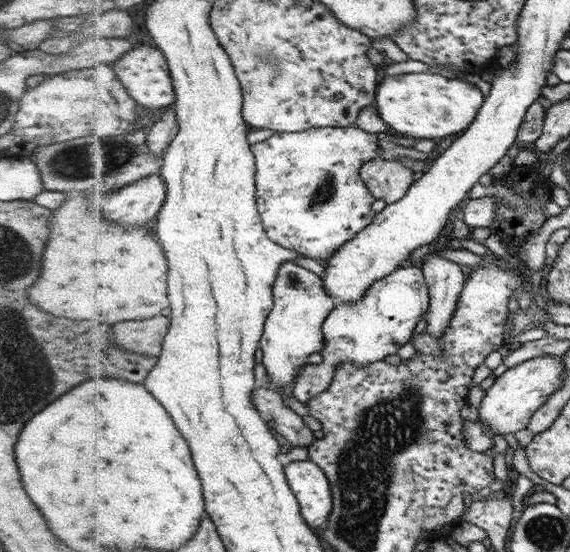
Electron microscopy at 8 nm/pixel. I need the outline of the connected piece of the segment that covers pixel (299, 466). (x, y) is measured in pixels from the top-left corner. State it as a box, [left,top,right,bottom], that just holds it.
[286,458,335,528]

